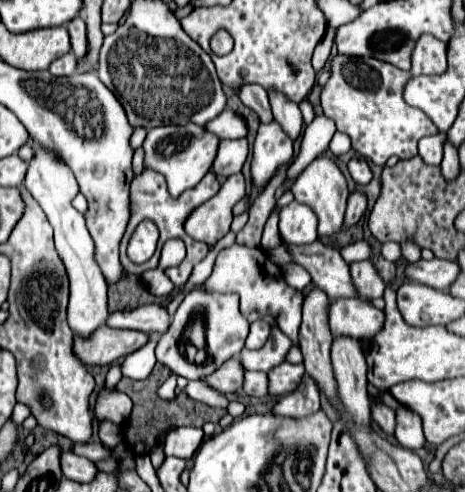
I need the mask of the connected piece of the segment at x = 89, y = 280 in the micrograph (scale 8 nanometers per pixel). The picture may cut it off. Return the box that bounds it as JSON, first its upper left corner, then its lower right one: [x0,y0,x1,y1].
[24,139,108,337]

